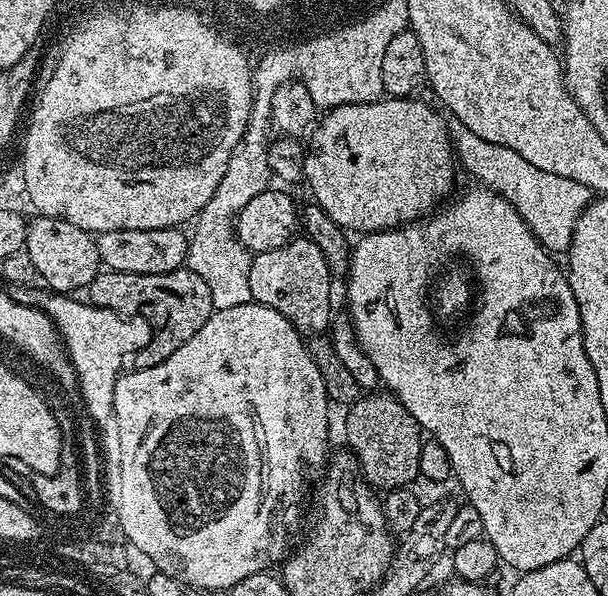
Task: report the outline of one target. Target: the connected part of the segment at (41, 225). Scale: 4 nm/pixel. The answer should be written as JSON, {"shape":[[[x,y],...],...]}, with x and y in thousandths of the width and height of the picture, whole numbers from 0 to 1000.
{"shape":[[[63,361],[51,366],[43,378],[41,424],[53,438],[58,463],[89,492],[128,492],[128,487],[146,483],[148,473],[164,456],[164,436],[161,431],[161,409],[156,396],[146,388],[132,384],[104,367]]]}

